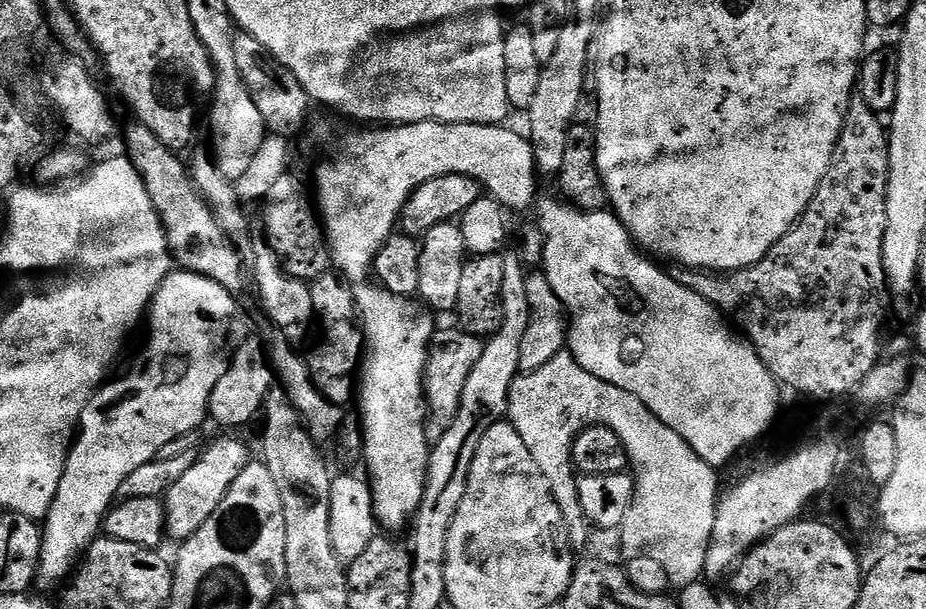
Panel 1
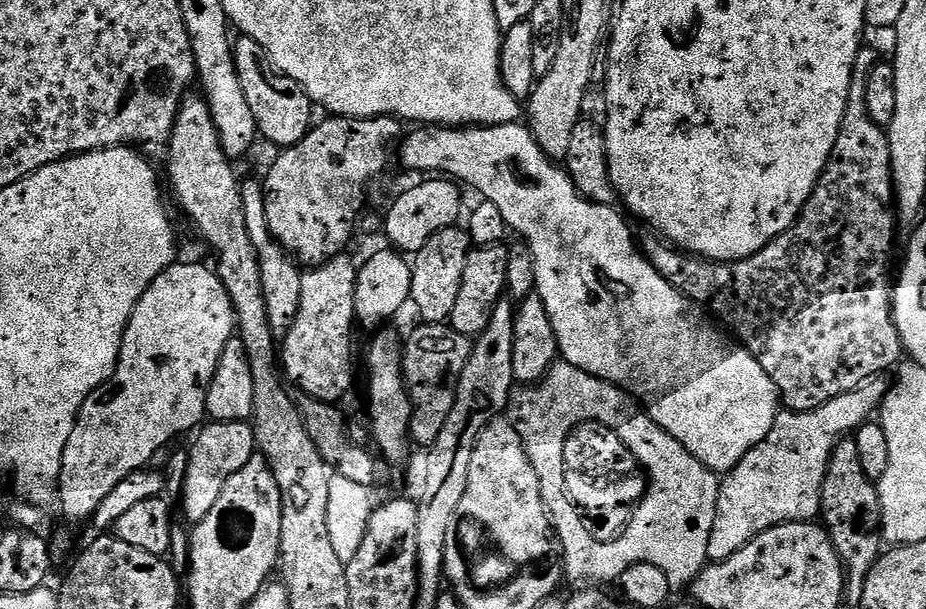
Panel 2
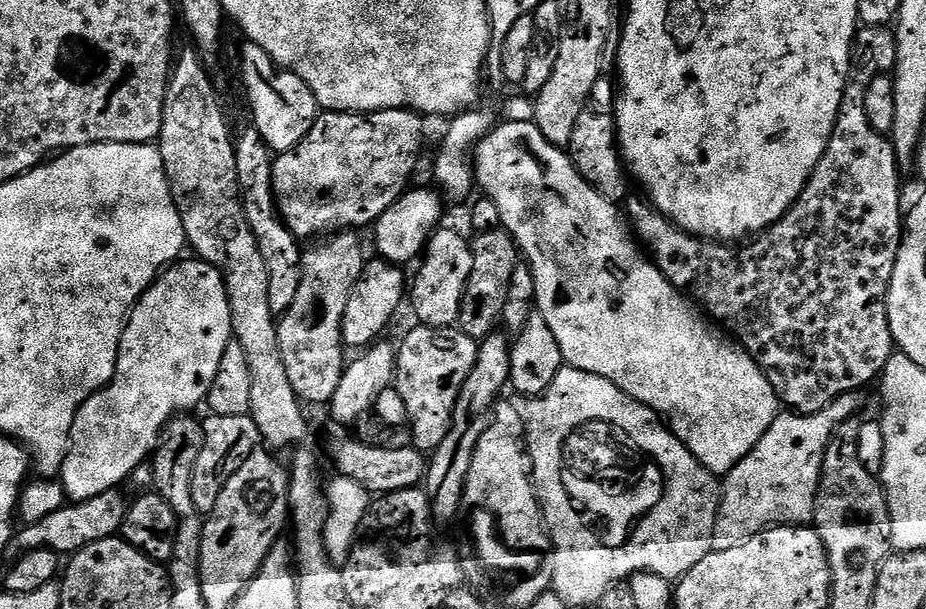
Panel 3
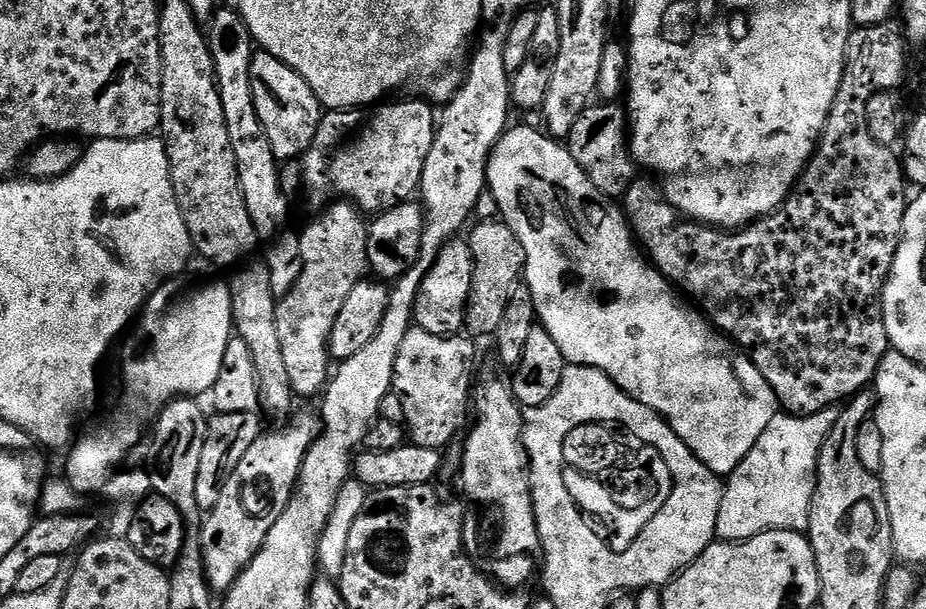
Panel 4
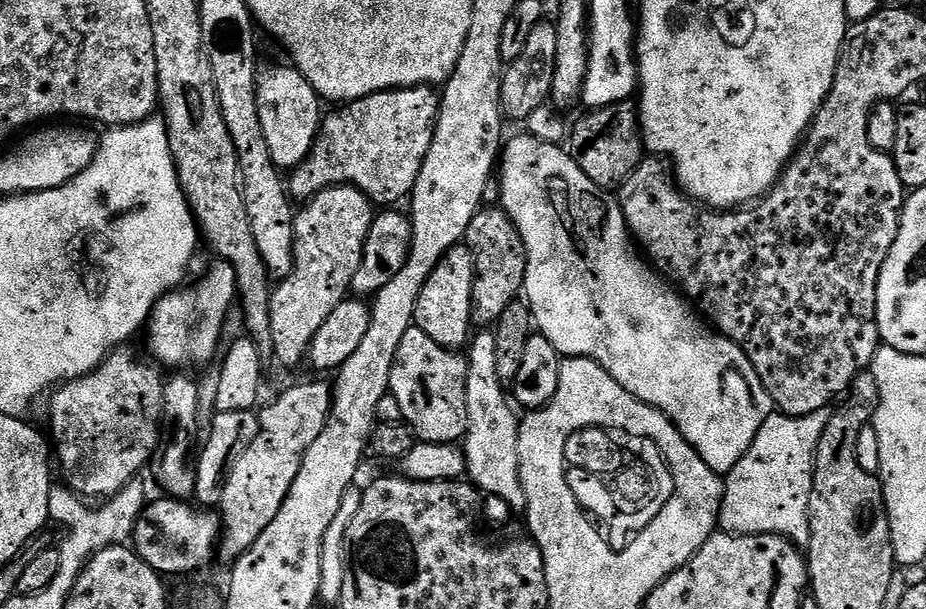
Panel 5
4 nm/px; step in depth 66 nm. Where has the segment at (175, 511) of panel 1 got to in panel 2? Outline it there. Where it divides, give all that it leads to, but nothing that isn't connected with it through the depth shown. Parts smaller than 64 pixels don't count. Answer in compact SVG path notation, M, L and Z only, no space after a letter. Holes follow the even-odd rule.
M208 422L199 429L196 441L188 452L188 473L184 479L184 516L191 522L198 522L210 514L214 502L218 502L218 494L222 494L222 486L250 458L257 455L256 439L252 433L251 423L238 422Z

